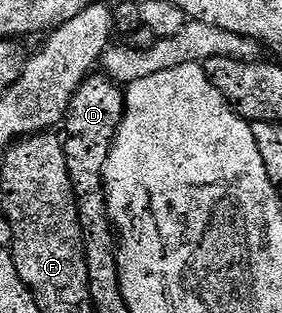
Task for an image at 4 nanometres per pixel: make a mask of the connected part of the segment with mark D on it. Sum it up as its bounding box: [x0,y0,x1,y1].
[63,76,125,192]

